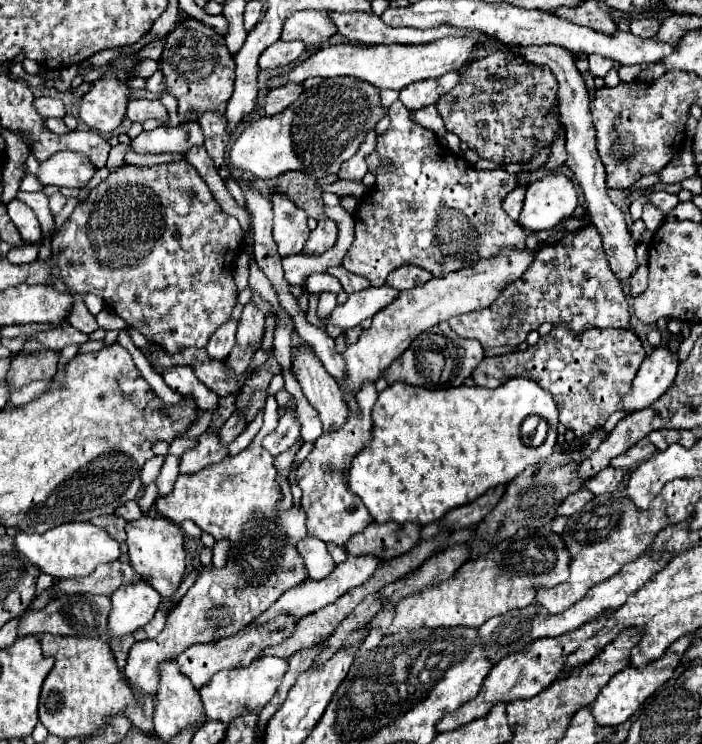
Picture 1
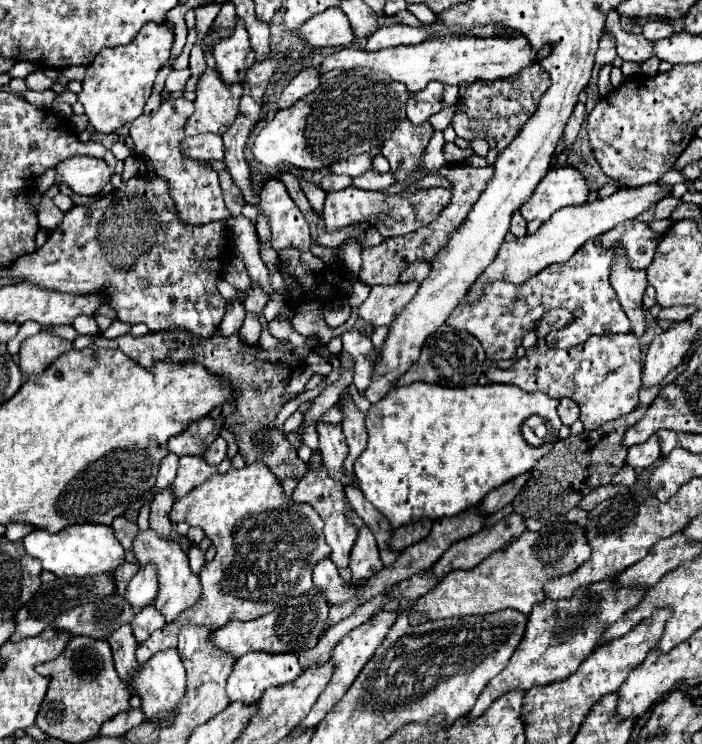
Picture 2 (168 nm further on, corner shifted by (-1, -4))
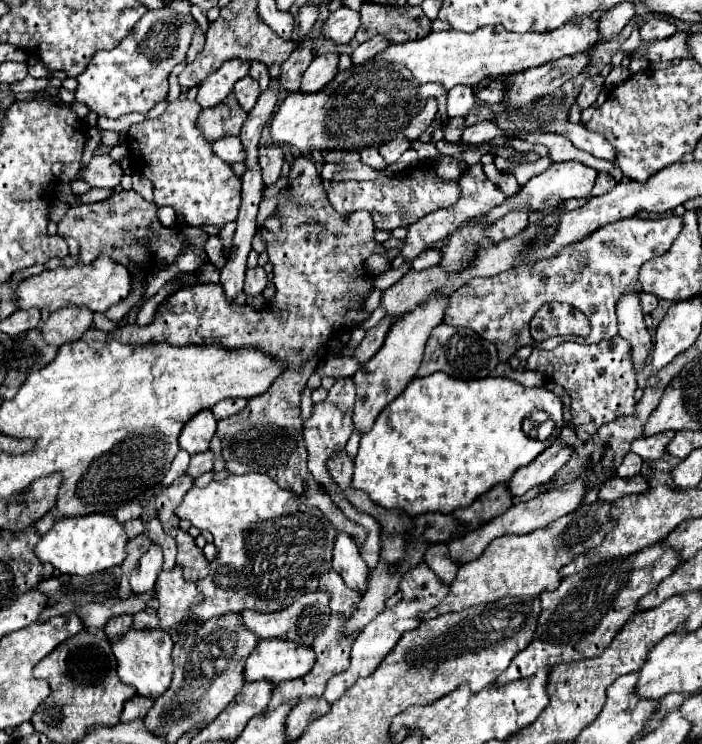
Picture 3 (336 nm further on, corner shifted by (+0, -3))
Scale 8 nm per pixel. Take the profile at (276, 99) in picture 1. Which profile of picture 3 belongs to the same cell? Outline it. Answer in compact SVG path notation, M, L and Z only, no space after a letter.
M324 53L316 55L310 63L310 67L302 75L302 87L304 93L316 93L322 87L326 87L338 73L338 55L336 53Z

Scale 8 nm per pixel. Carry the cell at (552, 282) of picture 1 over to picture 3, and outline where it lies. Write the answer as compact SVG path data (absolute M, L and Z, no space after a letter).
M678 215L662 217L662 219L622 219L618 223L610 223L590 233L586 239L568 245L562 253L540 259L530 267L510 269L506 273L472 279L468 285L460 287L450 295L444 323L452 327L470 327L490 343L498 347L500 361L508 361L516 349L524 345L534 345L534 339L528 335L528 323L532 315L546 303L560 301L570 303L584 311L584 315L592 323L592 333L588 337L555 336L541 343L544 350L552 350L566 341L580 344L600 343L604 339L612 339L618 335L616 325L616 303L624 295L624 291L642 291L638 285L640 267L670 249L682 231L684 219Z

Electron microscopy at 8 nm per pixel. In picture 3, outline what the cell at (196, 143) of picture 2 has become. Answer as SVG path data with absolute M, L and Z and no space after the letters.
M240 137L220 139L220 141L212 143L212 149L214 149L214 153L216 153L220 159L224 159L226 163L246 161L246 151L244 151L244 147L242 147Z

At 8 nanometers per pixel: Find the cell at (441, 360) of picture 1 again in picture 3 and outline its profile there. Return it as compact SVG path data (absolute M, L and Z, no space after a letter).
M440 323L432 329L432 335L426 343L424 361L418 369L418 377L442 371L454 379L464 379L464 381L482 379L482 377L488 377L496 365L498 365L498 349L494 343L482 339L478 333L474 333L470 329L450 327L446 323Z

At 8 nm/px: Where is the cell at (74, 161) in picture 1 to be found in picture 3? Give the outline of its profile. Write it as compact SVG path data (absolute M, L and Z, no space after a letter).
M94 155L90 165L84 169L82 179L90 183L92 187L106 187L114 189L120 185L122 179L122 167L118 161L114 161L110 155Z

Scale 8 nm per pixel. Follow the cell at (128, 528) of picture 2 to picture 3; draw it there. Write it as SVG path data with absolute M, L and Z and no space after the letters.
M132 519L132 521L124 523L124 529L126 529L126 533L128 533L128 539L134 539L134 537L138 537L138 535L142 535L142 533L146 531L142 519Z

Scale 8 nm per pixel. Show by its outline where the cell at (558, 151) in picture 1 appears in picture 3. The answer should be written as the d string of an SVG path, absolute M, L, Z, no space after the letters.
M596 75L596 77L586 79L584 85L582 85L582 89L580 89L580 95L578 95L578 105L582 109L594 105L594 101L596 101L596 97L598 97L598 93L600 93L602 87L604 87L604 77Z

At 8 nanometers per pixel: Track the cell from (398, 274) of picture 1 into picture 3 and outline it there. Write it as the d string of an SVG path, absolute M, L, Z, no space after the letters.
M426 249L422 251L414 261L412 261L412 267L422 271L422 269L428 269L428 267L434 267L442 261L442 253L438 249Z

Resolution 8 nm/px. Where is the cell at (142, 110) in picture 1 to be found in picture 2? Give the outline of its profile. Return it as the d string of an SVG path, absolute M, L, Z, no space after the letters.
M169 98L159 106L159 110L155 114L151 114L151 116L141 114L139 118L135 118L129 134L133 138L135 152L147 156L153 162L155 172L169 182L169 192L177 204L181 220L191 222L191 224L207 224L207 222L215 222L215 220L227 220L231 214L225 208L217 172L213 172L207 162L191 160L181 154L179 144L185 138L183 126L185 126L187 118L191 116L191 112L193 112L193 104L189 100Z

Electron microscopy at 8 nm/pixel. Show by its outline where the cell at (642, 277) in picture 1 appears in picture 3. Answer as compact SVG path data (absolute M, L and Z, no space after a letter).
M640 293L640 305L642 305L642 313L650 315L658 307L658 299L650 293Z

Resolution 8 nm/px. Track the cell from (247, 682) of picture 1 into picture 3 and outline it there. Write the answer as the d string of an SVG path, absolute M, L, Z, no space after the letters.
M264 639L246 659L246 681L270 679L274 685L286 679L298 679L314 667L312 647L288 639Z

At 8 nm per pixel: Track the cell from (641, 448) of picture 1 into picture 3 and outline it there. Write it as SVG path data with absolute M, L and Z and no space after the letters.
M664 431L664 433L658 433L654 437L640 437L632 443L632 451L636 455L640 455L642 459L656 461L666 453L666 445L670 443L672 437L674 437L674 431Z

